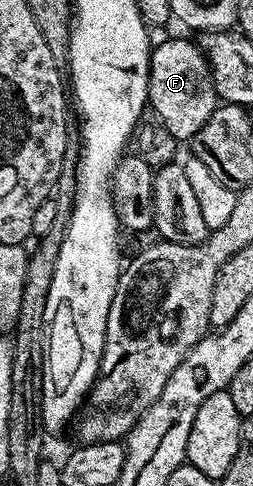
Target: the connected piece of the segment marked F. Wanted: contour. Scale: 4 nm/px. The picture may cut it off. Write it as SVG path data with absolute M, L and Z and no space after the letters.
M165 40L152 49L149 57L149 103L156 119L179 142L192 141L207 118L219 107L219 97L213 85L209 60L196 43L189 40Z

